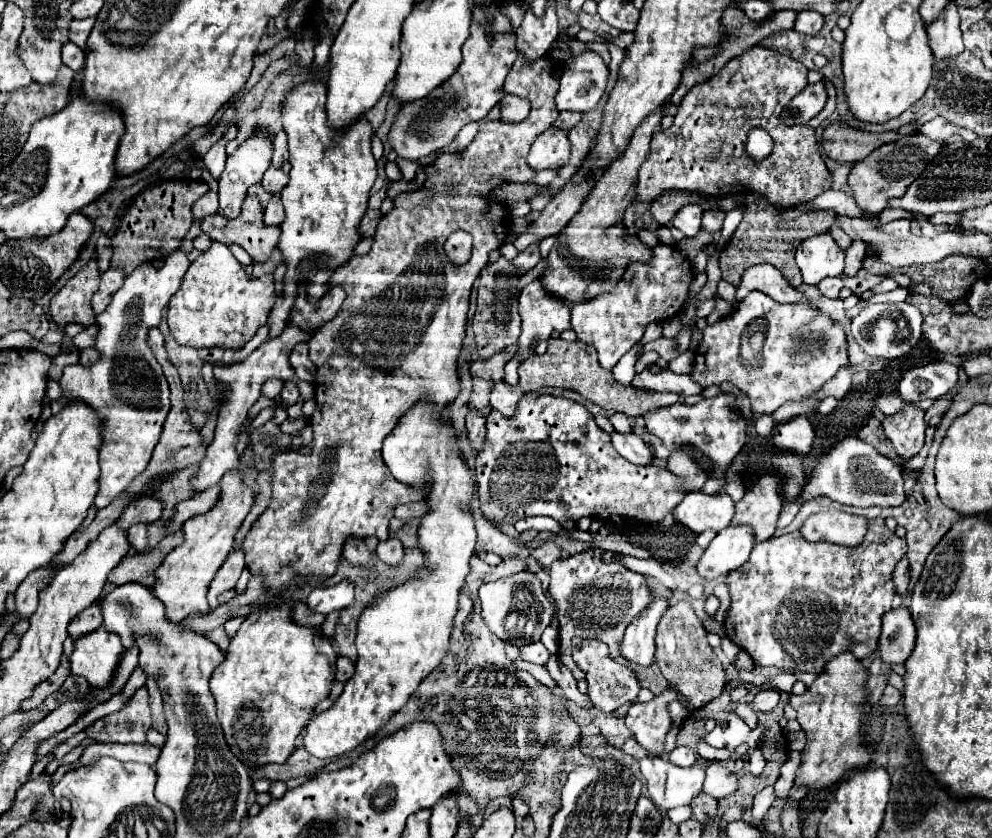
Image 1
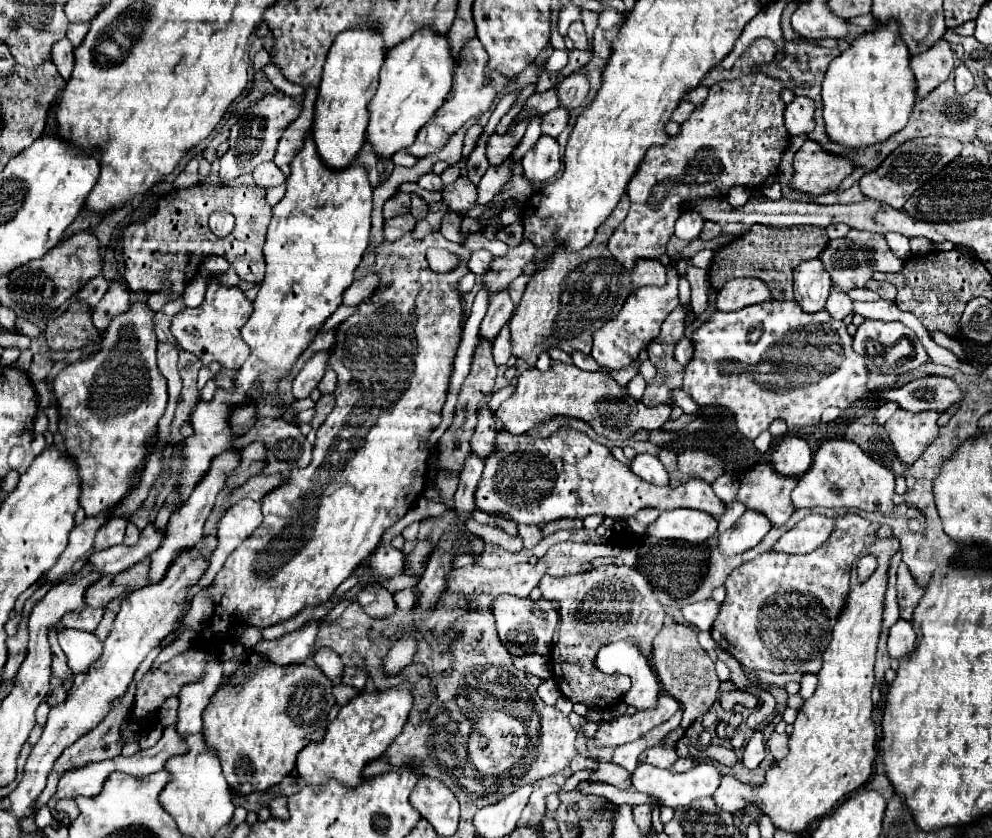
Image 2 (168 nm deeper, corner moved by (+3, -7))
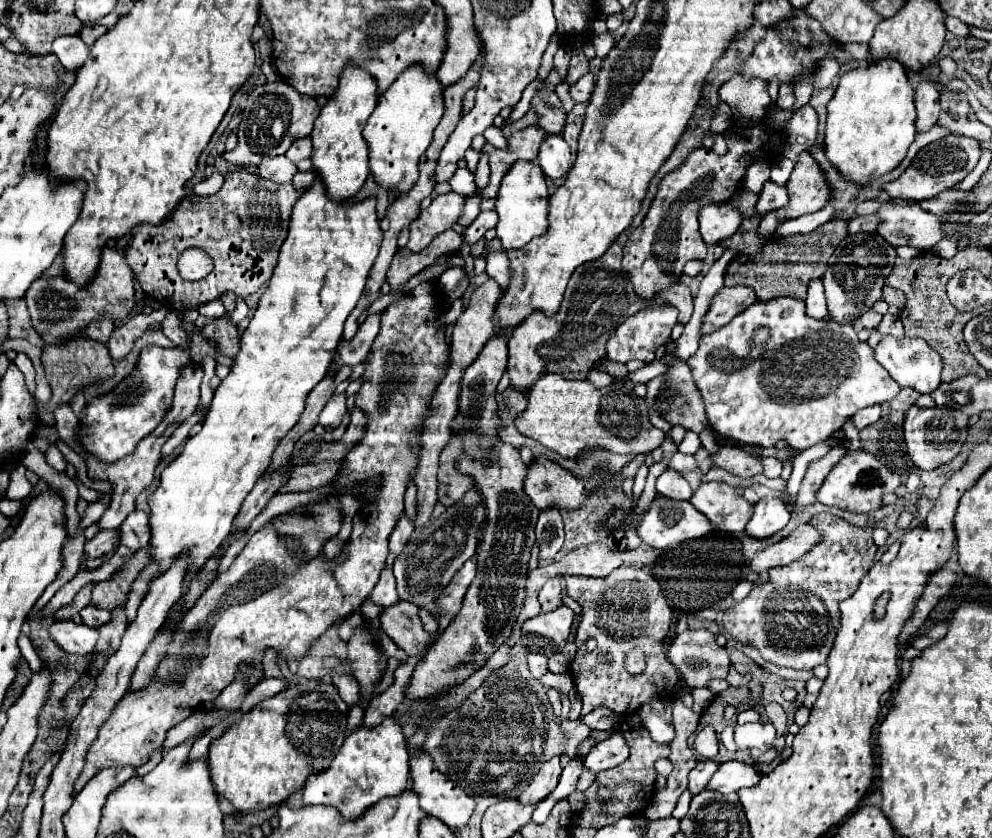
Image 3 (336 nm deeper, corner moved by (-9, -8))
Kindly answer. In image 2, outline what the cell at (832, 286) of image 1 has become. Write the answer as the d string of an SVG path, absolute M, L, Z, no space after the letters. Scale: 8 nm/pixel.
M832 289L828 301L826 301L826 311L834 317L834 319L844 319L846 315L854 313L854 303L846 293L840 293L836 289Z

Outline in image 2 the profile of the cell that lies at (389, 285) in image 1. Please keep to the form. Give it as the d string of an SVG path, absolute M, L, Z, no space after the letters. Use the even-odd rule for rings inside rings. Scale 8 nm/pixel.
M406 233L400 241L384 241L376 251L364 255L360 267L354 271L354 277L360 279L368 273L378 273L382 281L376 293L362 301L358 311L336 329L334 353L328 361L330 369L338 373L338 387L334 391L336 405L326 423L316 431L314 459L308 467L294 469L286 485L274 489L262 499L262 525L228 555L210 585L208 593L212 599L212 617L208 619L208 627L200 633L200 649L206 655L184 655L158 667L152 665L138 683L136 703L132 705L128 717L140 725L142 731L156 721L158 711L168 697L176 697L182 685L204 677L204 663L214 657L228 639L232 639L234 625L264 629L296 617L306 607L326 603L336 587L346 581L378 547L386 529L400 521L422 495L426 483L428 437L442 421L440 411L446 401L452 363L462 333L464 313L456 283L468 273L468 257L470 251L464 249L464 245L444 239L442 233L428 233L422 241L416 241L412 233ZM430 247L452 251L458 257L456 269L448 273L434 273L428 265L424 265L424 253Z

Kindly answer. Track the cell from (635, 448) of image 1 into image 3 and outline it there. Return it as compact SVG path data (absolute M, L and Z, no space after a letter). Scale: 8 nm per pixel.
M664 470L658 480L656 480L656 490L662 494L662 496L668 496L668 498L674 498L674 500L688 500L692 496L692 488L690 484L684 480L684 476L676 470Z

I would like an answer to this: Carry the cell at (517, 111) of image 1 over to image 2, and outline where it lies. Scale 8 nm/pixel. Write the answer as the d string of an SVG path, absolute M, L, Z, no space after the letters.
M552 87L552 89L544 91L544 93L532 95L532 97L526 101L524 107L532 107L532 109L536 109L538 113L548 113L548 111L552 111L552 109L558 109L558 107L560 107L560 105L558 105L558 87Z

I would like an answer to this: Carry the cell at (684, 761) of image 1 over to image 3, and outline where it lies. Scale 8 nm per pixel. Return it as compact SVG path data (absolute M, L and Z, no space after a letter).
M698 760L696 768L690 772L690 784L688 784L690 792L692 794L702 792L704 786L706 786L706 782L710 780L710 776L714 774L716 768L718 768L718 764L712 762L712 760Z

